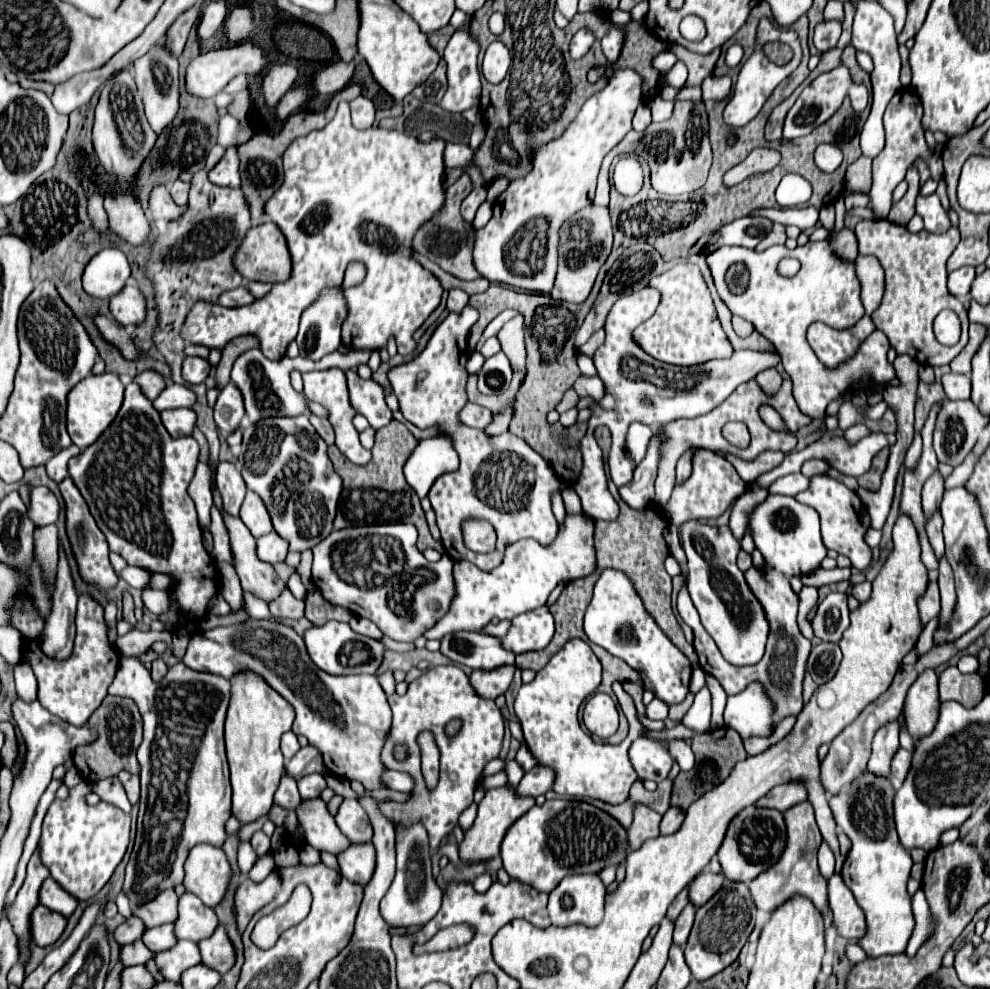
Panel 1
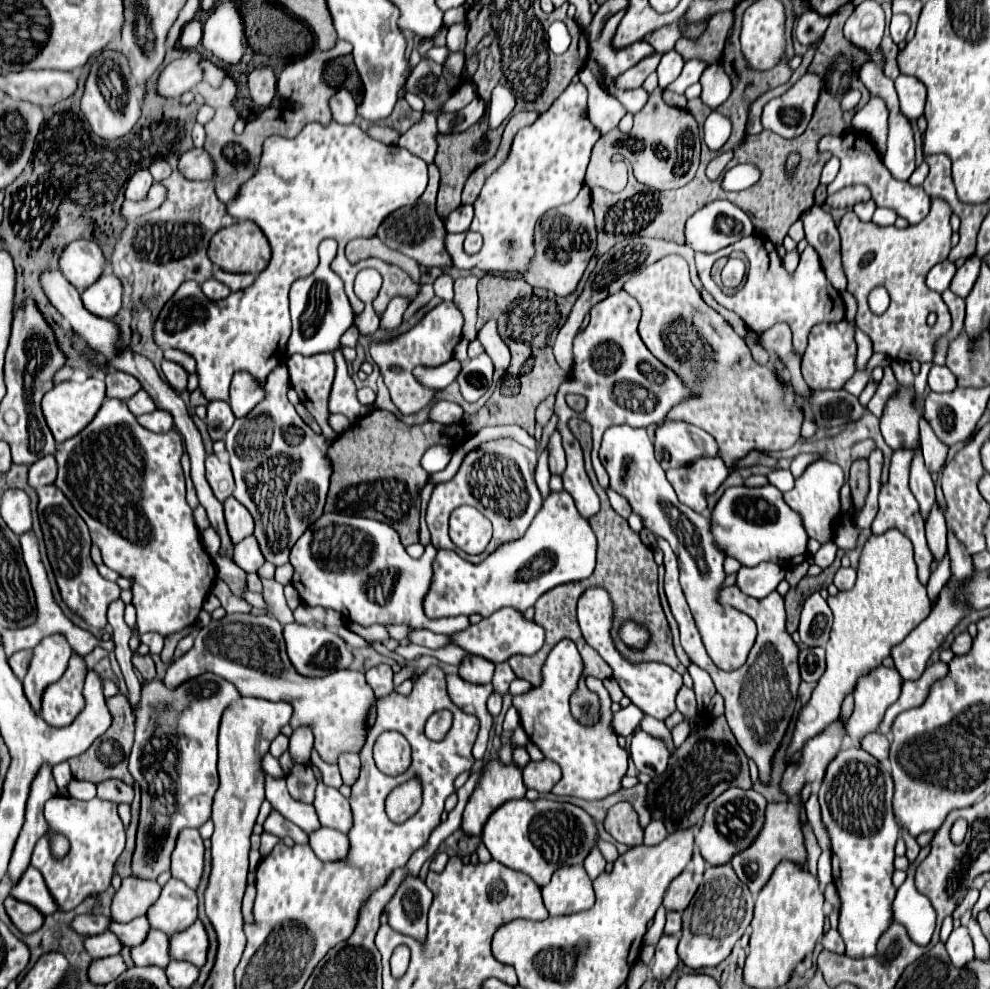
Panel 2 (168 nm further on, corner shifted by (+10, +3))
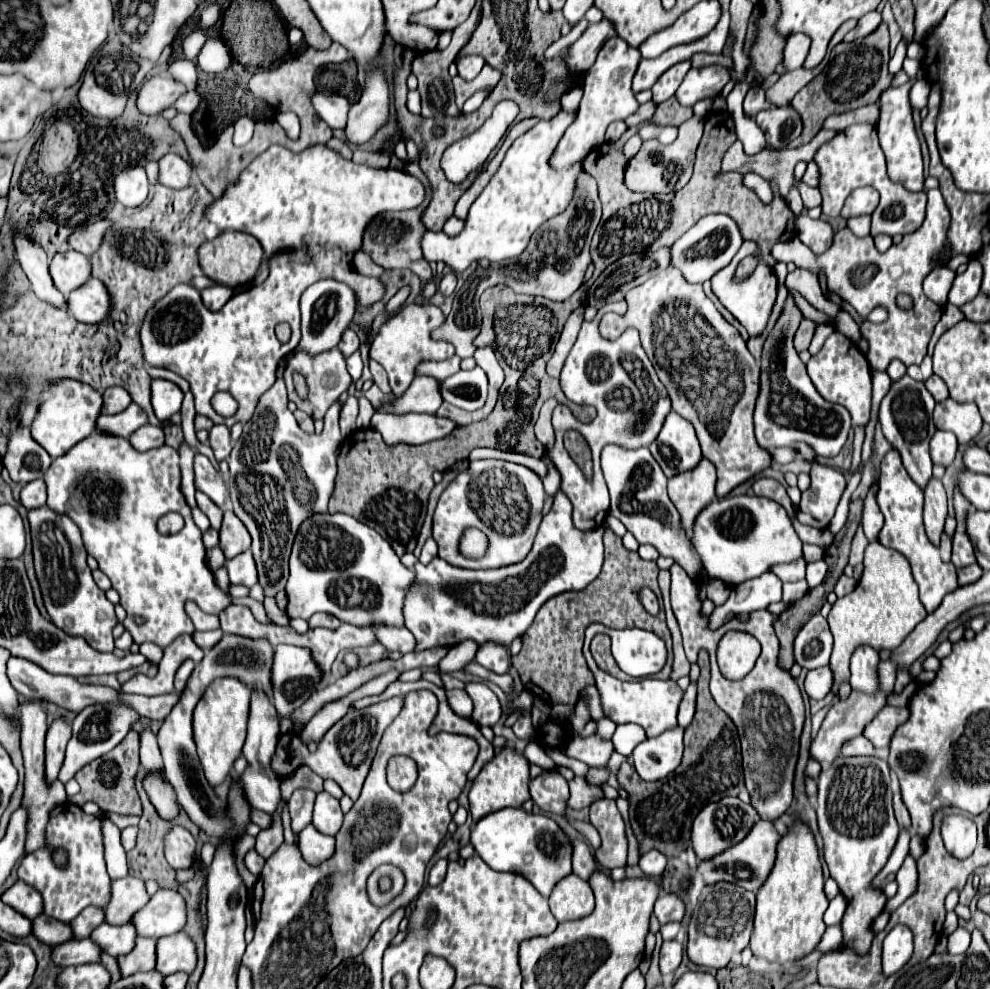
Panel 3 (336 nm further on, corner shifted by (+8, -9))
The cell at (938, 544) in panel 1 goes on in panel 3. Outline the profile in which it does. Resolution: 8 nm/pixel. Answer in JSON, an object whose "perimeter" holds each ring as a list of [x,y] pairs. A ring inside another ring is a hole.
{"perimeter":[[[908,375],[892,383],[888,395],[882,399],[882,405],[880,405],[882,433],[888,439],[888,443],[900,453],[908,475],[920,489],[926,489],[928,481],[932,479],[932,461],[928,455],[928,441],[936,431],[934,421],[932,421],[932,411],[934,411],[932,395],[924,387],[924,383],[914,381]]]}

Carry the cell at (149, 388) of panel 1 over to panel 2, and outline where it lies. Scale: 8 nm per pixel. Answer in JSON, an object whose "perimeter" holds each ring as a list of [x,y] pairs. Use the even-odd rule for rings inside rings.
{"perimeter":[[[108,371],[106,375],[106,397],[128,401],[128,397],[138,393],[140,389],[142,389],[140,381],[136,381],[136,377],[132,377],[130,373]]]}

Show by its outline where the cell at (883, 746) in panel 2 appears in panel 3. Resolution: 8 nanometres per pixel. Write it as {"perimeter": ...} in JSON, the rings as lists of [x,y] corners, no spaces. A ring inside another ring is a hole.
{"perimeter":[[[858,735],[856,739],[848,741],[844,747],[842,747],[842,755],[876,755],[876,749],[874,745],[870,745],[870,741],[864,737],[864,735]]]}

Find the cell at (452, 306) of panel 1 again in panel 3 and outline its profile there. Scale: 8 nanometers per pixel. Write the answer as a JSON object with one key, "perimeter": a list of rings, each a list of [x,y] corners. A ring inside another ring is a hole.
{"perimeter":[[[454,273],[444,275],[442,281],[438,283],[438,289],[440,289],[440,293],[442,293],[444,297],[450,297],[450,295],[454,293],[454,289],[456,289],[456,275],[454,275]]]}

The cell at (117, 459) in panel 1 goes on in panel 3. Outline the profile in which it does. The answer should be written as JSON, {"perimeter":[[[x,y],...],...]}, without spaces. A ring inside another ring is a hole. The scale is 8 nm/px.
{"perimeter":[[[94,431],[68,453],[54,459],[44,475],[44,481],[48,485],[48,507],[56,513],[68,515],[80,527],[88,555],[98,561],[100,571],[108,575],[112,587],[120,593],[120,605],[128,613],[124,627],[132,633],[138,645],[152,641],[160,647],[168,647],[176,637],[184,633],[192,635],[196,629],[184,609],[186,601],[194,601],[204,613],[214,615],[230,605],[228,595],[220,591],[214,581],[214,573],[206,565],[202,531],[192,521],[192,509],[180,491],[180,465],[178,451],[174,447],[166,445],[140,453],[124,437]],[[170,511],[184,517],[184,529],[176,535],[160,535],[156,531],[156,521]],[[136,617],[140,617],[142,623],[136,623]]]}

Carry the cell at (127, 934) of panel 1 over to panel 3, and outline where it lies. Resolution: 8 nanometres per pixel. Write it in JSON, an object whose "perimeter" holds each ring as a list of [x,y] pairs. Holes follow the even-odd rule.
{"perimeter":[[[46,915],[36,917],[36,919],[32,921],[32,925],[34,925],[34,935],[36,935],[40,941],[52,945],[52,947],[74,939],[72,927],[70,927],[68,923],[54,921],[52,917],[46,917]]]}

